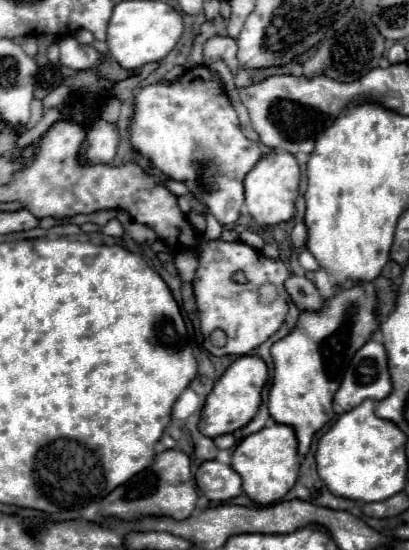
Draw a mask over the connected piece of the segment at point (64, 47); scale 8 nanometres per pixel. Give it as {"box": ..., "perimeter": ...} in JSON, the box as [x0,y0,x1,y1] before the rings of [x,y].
{"box":[58,36,102,70],"perimeter":[[[72,36],[60,40],[58,46],[60,46],[60,64],[70,70],[88,70],[102,60],[100,52],[96,52],[88,44],[76,42]]]}

